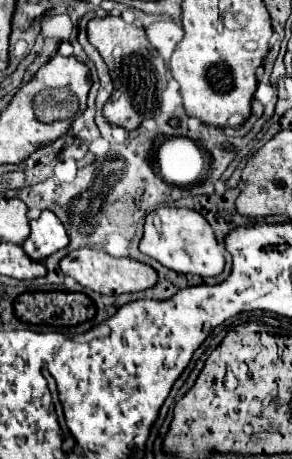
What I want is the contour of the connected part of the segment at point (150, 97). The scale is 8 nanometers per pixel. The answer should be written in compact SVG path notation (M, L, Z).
M105 16L93 18L87 22L87 38L99 50L105 60L111 80L113 94L103 106L103 114L111 124L117 124L125 130L135 130L145 118L155 116L159 110L161 92L165 90L165 60L155 52L155 48L147 42L145 30L141 26L127 24L121 16Z

